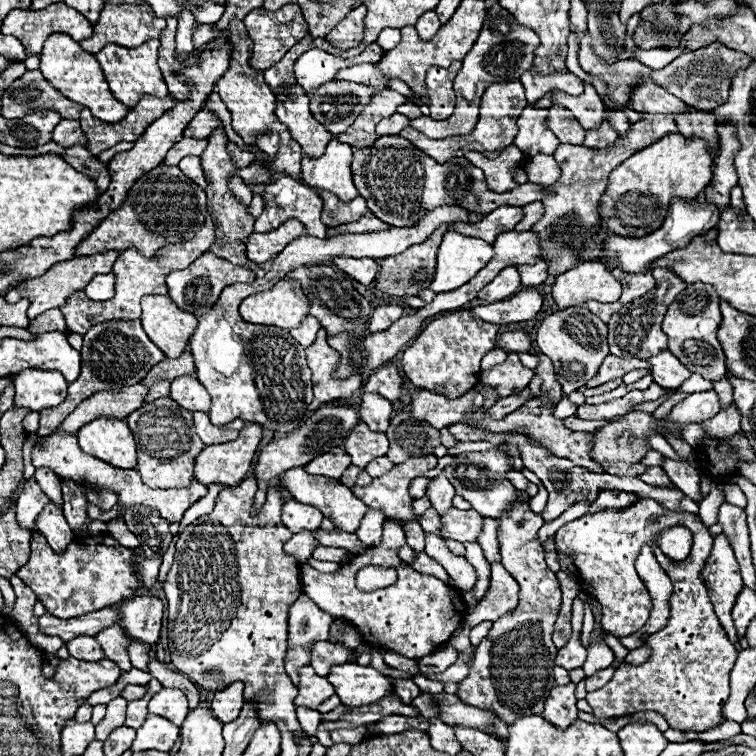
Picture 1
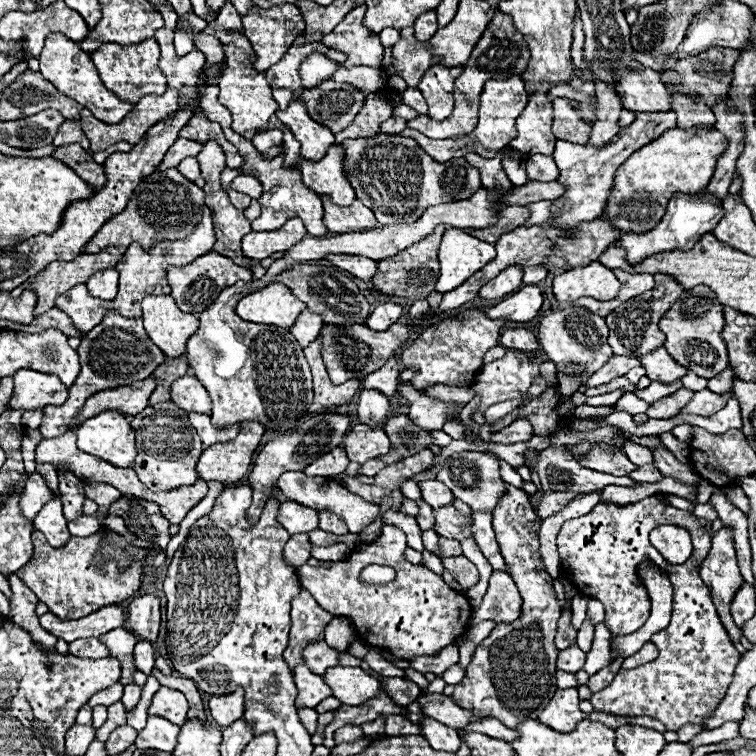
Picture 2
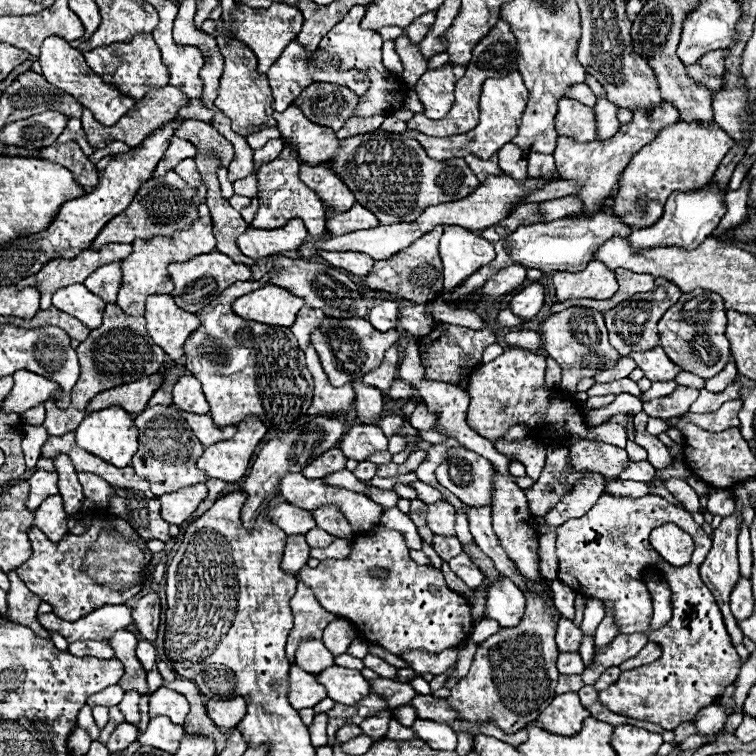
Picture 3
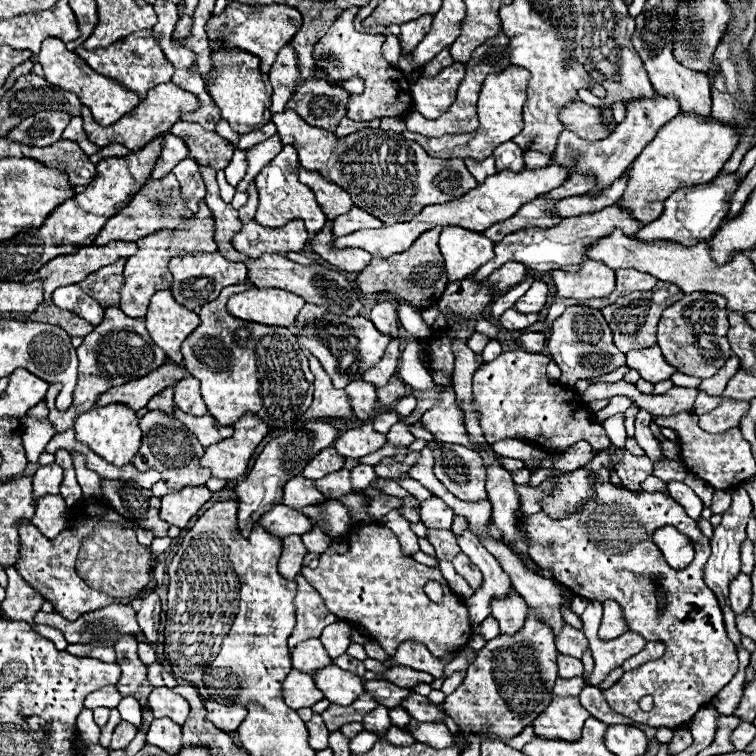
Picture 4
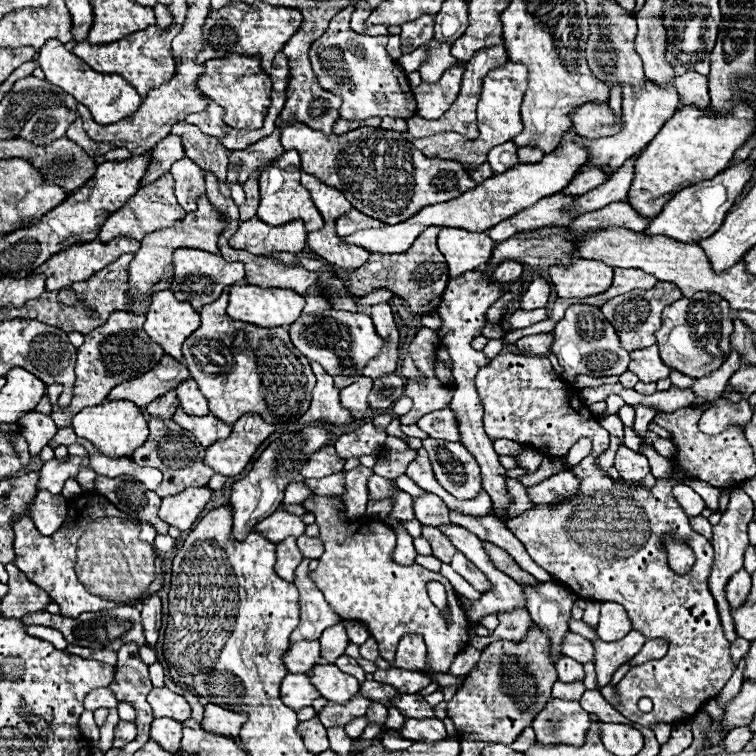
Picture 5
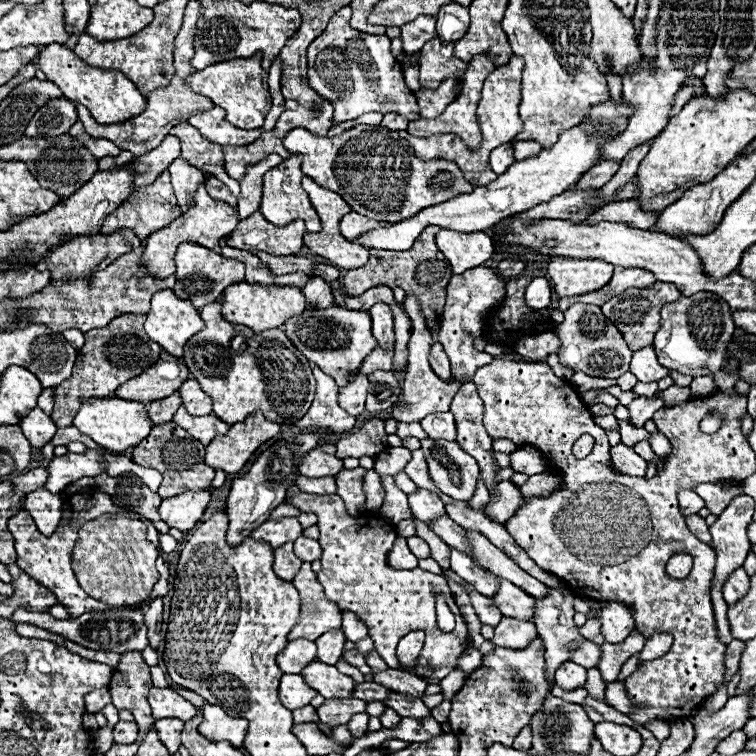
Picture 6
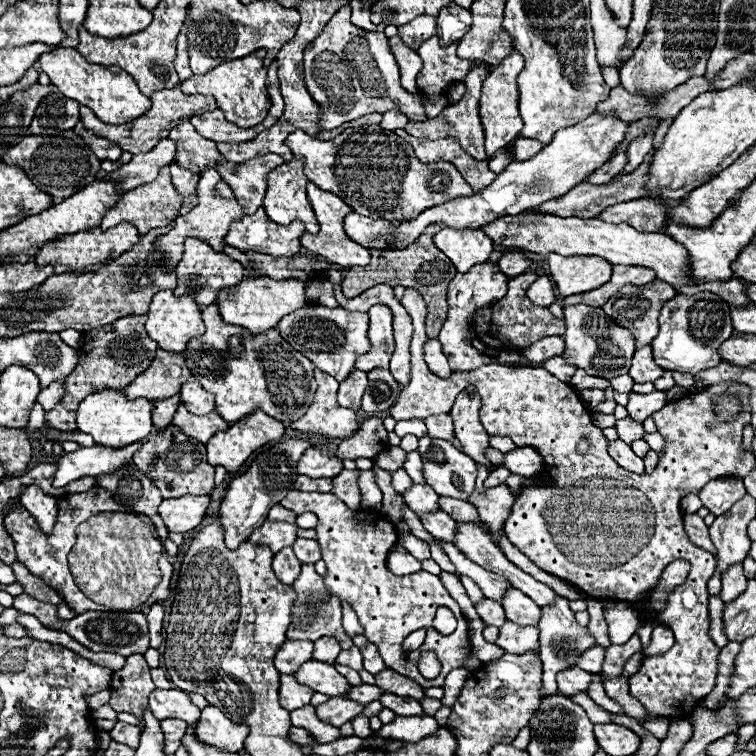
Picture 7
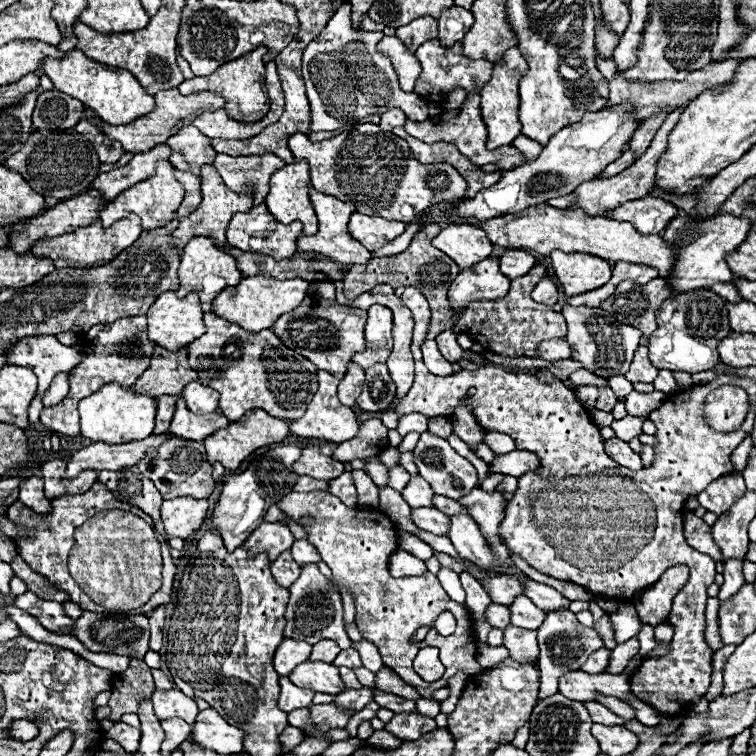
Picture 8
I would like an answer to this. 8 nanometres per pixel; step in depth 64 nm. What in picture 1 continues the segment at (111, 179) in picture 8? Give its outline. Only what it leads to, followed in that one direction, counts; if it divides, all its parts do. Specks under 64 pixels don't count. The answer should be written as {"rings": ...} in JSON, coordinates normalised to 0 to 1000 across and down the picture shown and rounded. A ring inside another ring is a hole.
{"rings":[[[241,183],[238,188],[233,188],[228,193],[228,198],[220,204],[217,209],[217,217],[220,220],[233,220],[241,209],[246,206],[265,206],[275,193],[275,185],[272,183]]]}

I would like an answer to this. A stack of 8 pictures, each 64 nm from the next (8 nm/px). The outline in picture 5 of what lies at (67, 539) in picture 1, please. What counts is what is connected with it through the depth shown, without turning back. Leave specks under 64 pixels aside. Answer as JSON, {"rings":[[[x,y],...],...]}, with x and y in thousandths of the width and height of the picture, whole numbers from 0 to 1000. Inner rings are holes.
{"rings":[[[53,648],[42,661],[40,683],[58,709],[69,709],[87,688],[87,659]]]}

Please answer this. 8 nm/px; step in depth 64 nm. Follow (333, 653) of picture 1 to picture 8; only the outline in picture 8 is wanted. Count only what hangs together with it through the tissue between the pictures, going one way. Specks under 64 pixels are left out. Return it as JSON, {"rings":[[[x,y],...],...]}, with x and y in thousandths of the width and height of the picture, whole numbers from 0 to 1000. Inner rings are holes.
{"rings":[[[376,844],[362,865],[362,884],[370,894],[381,894],[397,876],[405,876],[410,870],[413,852],[402,847],[386,847]]]}

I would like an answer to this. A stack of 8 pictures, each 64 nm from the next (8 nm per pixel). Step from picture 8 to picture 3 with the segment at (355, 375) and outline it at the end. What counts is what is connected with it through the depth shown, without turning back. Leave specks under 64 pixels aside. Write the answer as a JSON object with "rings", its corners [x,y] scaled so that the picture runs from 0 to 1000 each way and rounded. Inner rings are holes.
{"rings":[[[468,505],[471,519],[471,545],[479,561],[497,561],[505,553],[508,524],[503,516],[484,511],[481,505]]]}

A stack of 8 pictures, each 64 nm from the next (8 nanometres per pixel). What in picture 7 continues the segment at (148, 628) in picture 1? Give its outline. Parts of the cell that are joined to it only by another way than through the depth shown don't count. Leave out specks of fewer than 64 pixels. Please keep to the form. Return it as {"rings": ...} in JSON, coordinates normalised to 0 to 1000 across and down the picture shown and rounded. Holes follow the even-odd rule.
{"rings":[[[212,796],[201,799],[193,817],[196,817],[196,828],[198,828],[198,854],[212,857],[212,852],[214,852],[214,817],[217,817],[214,799]]]}

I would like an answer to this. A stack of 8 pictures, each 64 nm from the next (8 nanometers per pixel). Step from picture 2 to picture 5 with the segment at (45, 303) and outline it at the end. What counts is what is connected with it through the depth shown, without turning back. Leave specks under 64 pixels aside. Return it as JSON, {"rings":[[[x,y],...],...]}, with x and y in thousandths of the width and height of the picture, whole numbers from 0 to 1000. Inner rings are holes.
{"rings":[[[151,315],[140,323],[135,323],[130,317],[122,317],[122,320],[114,320],[114,323],[106,323],[106,325],[93,325],[90,331],[79,333],[79,336],[71,336],[63,347],[58,347],[58,352],[48,354],[45,362],[61,362],[63,365],[61,368],[61,384],[74,386],[74,384],[82,384],[82,381],[87,381],[98,373],[108,373],[108,370],[119,368],[124,360],[148,349],[161,336],[180,336],[183,328],[185,328],[185,320],[172,317],[172,315]]]}

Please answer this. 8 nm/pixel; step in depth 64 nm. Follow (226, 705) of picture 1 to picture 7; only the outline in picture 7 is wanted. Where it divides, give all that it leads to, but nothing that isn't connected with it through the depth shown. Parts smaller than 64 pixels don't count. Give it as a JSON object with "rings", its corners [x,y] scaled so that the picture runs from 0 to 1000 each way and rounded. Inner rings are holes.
{"rings":[[[272,934],[267,939],[265,952],[262,952],[259,974],[267,981],[275,981],[278,987],[315,995],[315,992],[320,992],[323,979],[328,974],[328,960],[325,958],[310,958],[286,934]]]}

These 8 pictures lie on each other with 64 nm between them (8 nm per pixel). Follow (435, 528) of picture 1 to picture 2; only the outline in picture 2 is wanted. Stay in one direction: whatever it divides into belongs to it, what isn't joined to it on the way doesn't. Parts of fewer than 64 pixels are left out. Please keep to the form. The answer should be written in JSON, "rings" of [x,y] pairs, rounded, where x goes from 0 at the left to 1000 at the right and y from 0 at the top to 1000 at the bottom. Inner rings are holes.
{"rings":[[[553,661],[553,669],[556,669],[556,680],[550,683],[550,688],[553,688],[556,698],[558,701],[571,701],[574,698],[574,675],[571,675],[571,669],[561,667],[558,661]]]}

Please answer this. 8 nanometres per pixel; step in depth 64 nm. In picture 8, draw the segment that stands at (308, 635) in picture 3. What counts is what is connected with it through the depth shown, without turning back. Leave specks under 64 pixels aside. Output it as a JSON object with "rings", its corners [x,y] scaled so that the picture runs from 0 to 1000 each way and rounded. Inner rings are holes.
{"rings":[[[418,746],[399,749],[397,765],[384,775],[384,796],[378,804],[378,833],[376,841],[381,844],[402,844],[402,849],[423,849],[429,844],[439,844],[447,849],[452,860],[460,860],[466,854],[466,847],[460,844],[455,825],[452,825],[452,796],[450,786],[439,780],[439,772],[434,765],[429,765]]]}

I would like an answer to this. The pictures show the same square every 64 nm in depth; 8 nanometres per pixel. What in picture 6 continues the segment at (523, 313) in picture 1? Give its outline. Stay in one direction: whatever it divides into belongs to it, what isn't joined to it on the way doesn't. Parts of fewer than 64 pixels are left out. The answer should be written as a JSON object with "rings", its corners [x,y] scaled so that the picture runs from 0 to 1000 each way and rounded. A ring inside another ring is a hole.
{"rings":[[[706,368],[696,384],[696,405],[706,410],[722,407],[728,402],[728,389],[728,373],[722,368]]]}

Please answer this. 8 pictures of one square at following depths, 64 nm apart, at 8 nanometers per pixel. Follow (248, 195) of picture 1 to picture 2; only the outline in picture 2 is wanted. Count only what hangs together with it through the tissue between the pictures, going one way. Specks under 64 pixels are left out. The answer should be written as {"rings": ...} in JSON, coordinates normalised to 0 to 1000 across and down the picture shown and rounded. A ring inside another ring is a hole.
{"rings":[[[304,247],[300,253],[304,266],[316,278],[324,278],[332,269],[333,262],[328,258],[315,254],[313,251]]]}

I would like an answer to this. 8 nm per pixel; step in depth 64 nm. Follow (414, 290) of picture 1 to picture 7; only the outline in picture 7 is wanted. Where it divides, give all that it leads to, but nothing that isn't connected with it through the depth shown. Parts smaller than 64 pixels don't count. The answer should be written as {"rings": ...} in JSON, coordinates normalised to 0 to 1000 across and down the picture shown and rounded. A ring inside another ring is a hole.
{"rings":[[[571,296],[561,304],[561,310],[540,328],[534,331],[489,331],[492,341],[487,352],[468,352],[460,357],[458,368],[452,370],[452,386],[458,394],[468,394],[471,389],[479,389],[481,384],[497,378],[497,376],[513,376],[513,378],[534,378],[534,381],[550,381],[556,386],[556,392],[563,399],[566,415],[563,415],[563,439],[569,447],[577,447],[587,421],[590,421],[590,381],[593,373],[601,368],[603,357],[598,352],[598,347],[593,347],[593,341],[574,325],[571,315],[574,310],[582,304],[579,296]]]}

